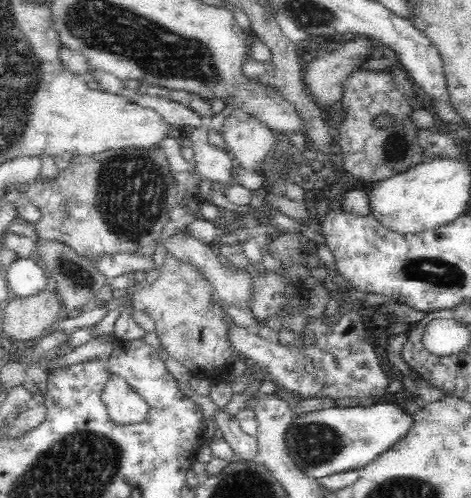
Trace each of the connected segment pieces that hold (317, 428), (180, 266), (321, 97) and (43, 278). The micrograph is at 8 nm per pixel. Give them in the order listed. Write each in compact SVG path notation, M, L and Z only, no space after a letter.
M376 402L366 407L355 405L343 408L334 406L332 408L330 406L305 415L294 416L292 426L288 428L286 440L288 452L294 462L304 471L304 474L307 474L311 479L316 479L337 472L362 470L369 462L372 462L380 454L394 446L401 438L404 438L412 426L413 415L410 415L404 407L400 407L396 403Z
M164 248L159 250L158 257L161 259L160 269L146 284L136 287L130 306L134 310L142 310L144 314L151 316L155 321L155 333L168 356L171 356L176 362L180 362L192 371L206 370L206 372L210 372L210 370L220 368L219 370L222 372L226 360L234 354L234 350L229 339L229 325L223 316L227 308L219 306L214 300L219 297L216 285L212 281L208 281L208 277L204 277L202 271L198 270L196 266L182 262Z
M362 37L334 46L335 51L322 55L311 62L305 63L306 71L303 73L303 82L308 86L310 98L319 108L328 108L341 100L344 80L352 70L358 70L363 62L368 60L371 44Z
M35 257L14 261L7 269L6 282L17 299L30 298L52 286L44 267Z

